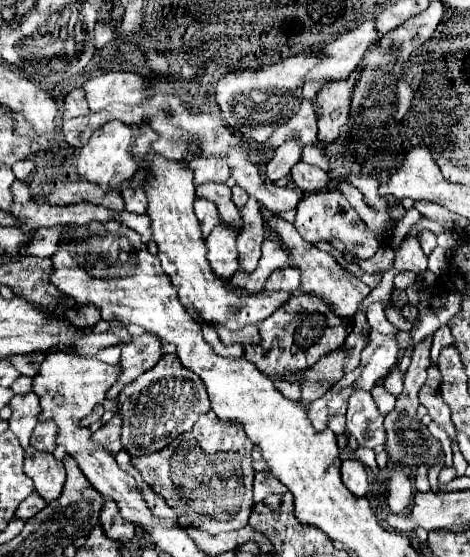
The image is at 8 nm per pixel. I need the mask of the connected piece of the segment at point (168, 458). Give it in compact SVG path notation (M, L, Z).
M213 411L201 415L195 427L189 433L183 433L179 439L169 443L165 449L147 453L141 457L131 459L133 467L143 475L143 479L165 497L167 505L175 509L179 515L179 525L195 525L205 531L217 531L211 521L217 521L221 527L219 531L233 531L247 525L251 509L253 509L253 459L251 459L253 443L243 435L243 427L237 423L223 423Z

